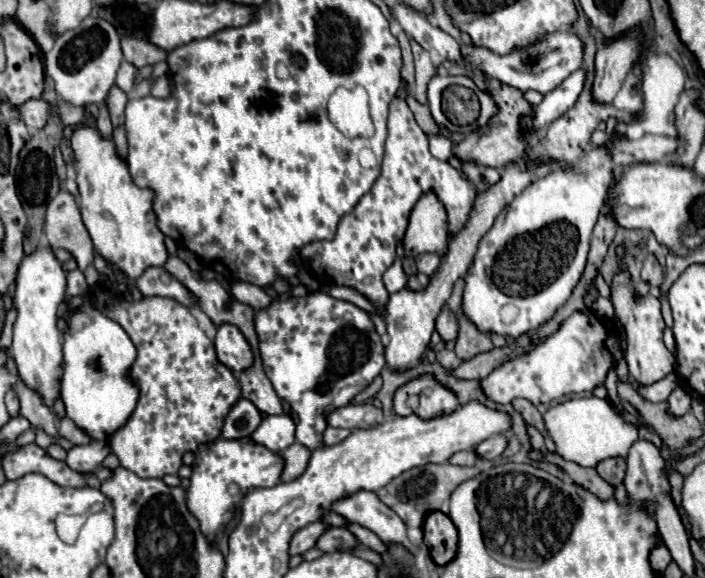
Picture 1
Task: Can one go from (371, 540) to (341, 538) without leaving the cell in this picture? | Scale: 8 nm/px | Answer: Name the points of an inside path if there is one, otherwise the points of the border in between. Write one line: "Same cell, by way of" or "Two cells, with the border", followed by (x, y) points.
Two cells, with the border (348, 528), (356, 536), (356, 539), (358, 539), (358, 541), (361, 543), (361, 546)

